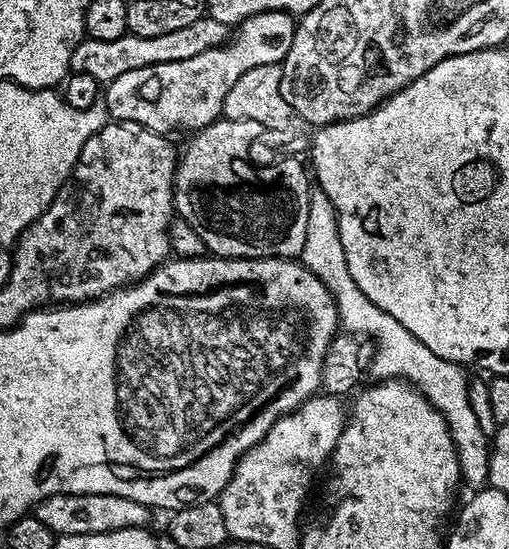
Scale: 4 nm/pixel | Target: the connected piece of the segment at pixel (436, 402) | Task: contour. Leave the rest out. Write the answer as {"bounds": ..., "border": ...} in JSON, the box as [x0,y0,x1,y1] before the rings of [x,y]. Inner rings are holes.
{"bounds":[299,187,490,491],"border":[[[319,187],[313,188],[310,192],[310,215],[306,219],[306,243],[300,252],[299,260],[307,269],[314,271],[314,275],[318,275],[318,279],[322,279],[322,283],[326,283],[336,304],[336,315],[343,332],[359,335],[361,338],[369,337],[376,344],[376,350],[372,353],[373,378],[399,379],[413,385],[440,412],[442,419],[446,419],[448,430],[454,439],[463,484],[469,485],[469,490],[472,491],[485,488],[488,485],[490,438],[484,435],[481,428],[478,427],[477,416],[473,414],[473,408],[470,407],[467,395],[469,374],[452,361],[434,355],[434,351],[430,351],[430,347],[426,347],[426,343],[422,343],[422,339],[414,339],[414,335],[410,335],[410,331],[406,331],[406,327],[402,327],[402,323],[398,323],[398,319],[394,319],[394,315],[386,315],[386,311],[382,311],[382,307],[374,307],[374,303],[370,303],[370,299],[366,299],[366,295],[362,295],[358,283],[354,283],[354,275],[350,275],[350,267],[346,267],[346,251],[342,251],[342,239],[338,235],[336,212],[330,199],[326,199],[326,195]]]}

